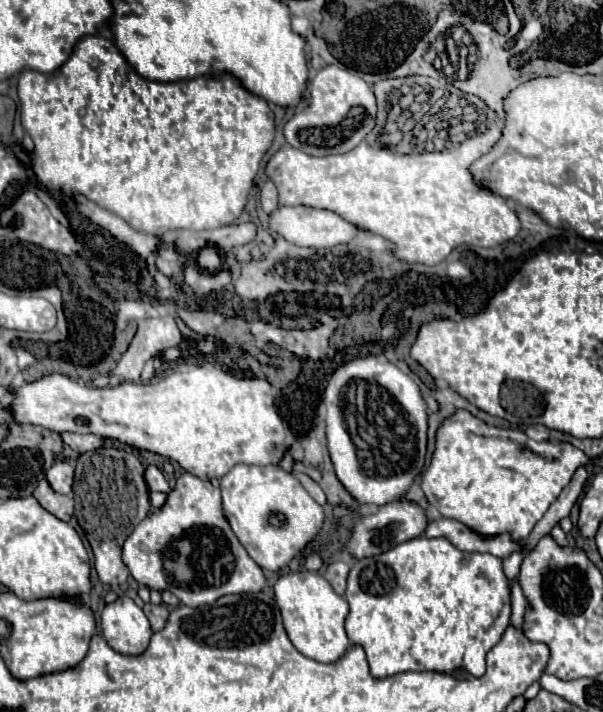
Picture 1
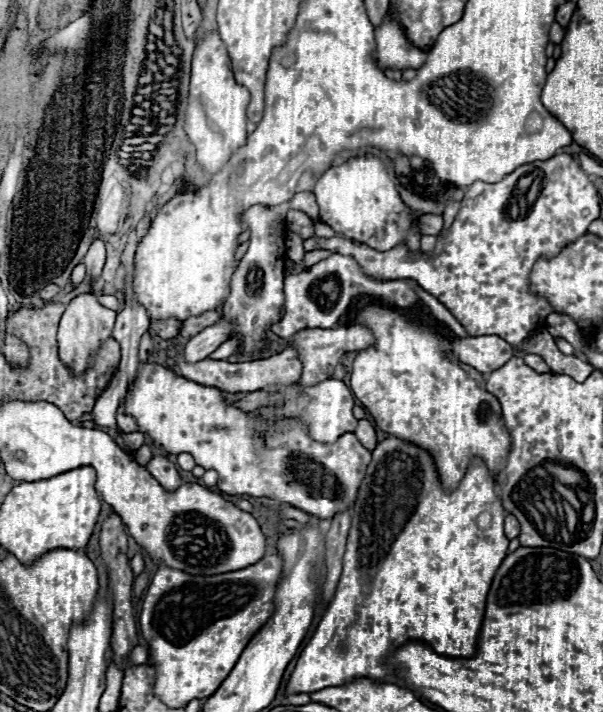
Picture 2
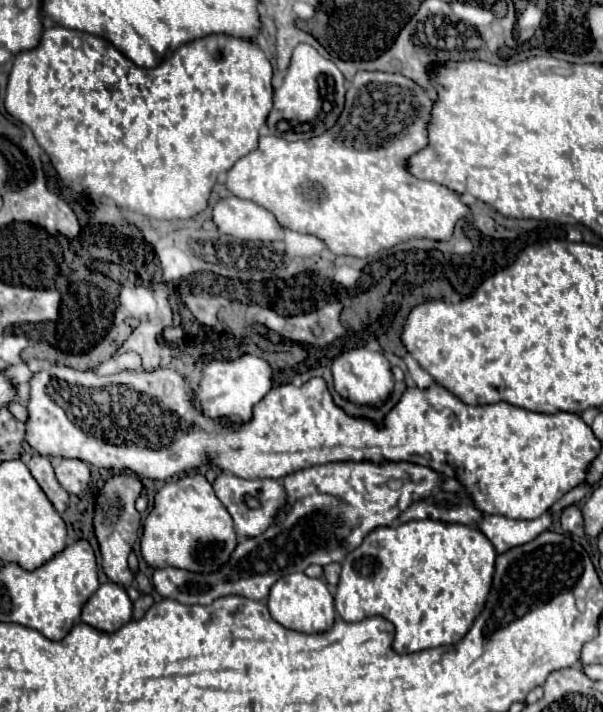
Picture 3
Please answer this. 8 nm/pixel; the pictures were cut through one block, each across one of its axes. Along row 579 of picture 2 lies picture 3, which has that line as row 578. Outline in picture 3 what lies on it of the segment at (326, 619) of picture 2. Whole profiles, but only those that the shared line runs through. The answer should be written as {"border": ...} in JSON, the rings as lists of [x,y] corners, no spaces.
{"border":[[[412,520],[398,526],[382,526],[372,530],[364,542],[342,562],[334,608],[346,622],[360,622],[372,616],[390,620],[396,628],[392,650],[398,654],[412,654],[436,646],[452,646],[468,634],[486,604],[494,576],[494,560],[494,546],[480,530],[472,526],[434,520]]]}

